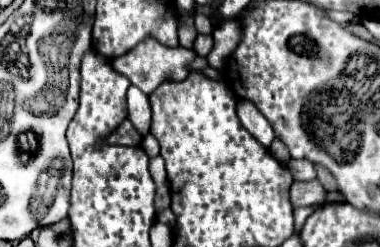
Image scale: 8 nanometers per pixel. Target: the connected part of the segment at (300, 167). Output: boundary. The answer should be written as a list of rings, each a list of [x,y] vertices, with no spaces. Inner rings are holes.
[[[291,160],[287,164],[287,168],[291,170],[291,174],[293,174],[295,180],[313,180],[315,178],[315,166],[313,166],[313,162]]]

